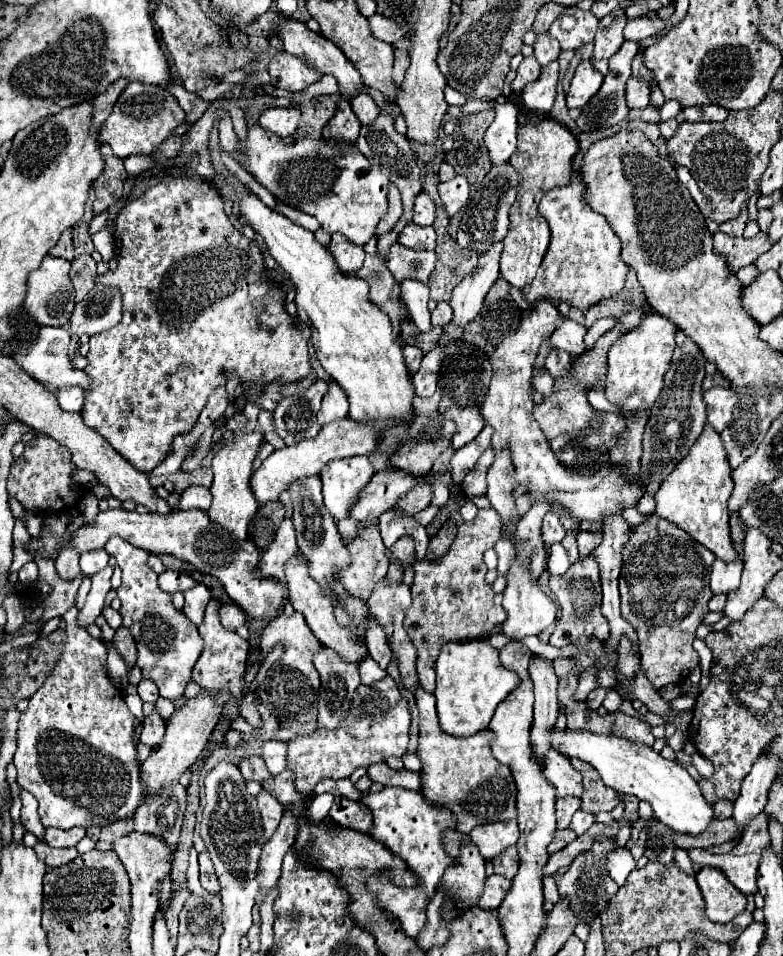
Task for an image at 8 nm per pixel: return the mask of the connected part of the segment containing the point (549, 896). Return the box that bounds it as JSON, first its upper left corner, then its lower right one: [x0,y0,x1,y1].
[544,876,560,904]

